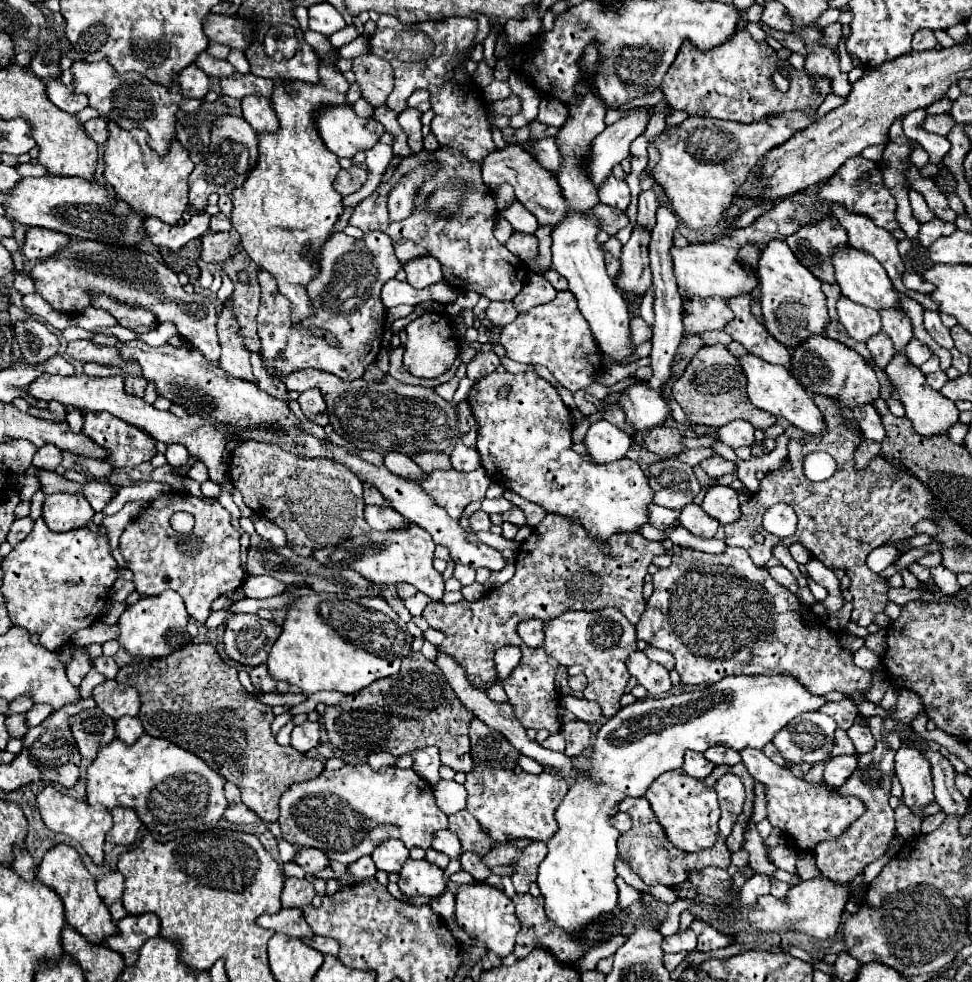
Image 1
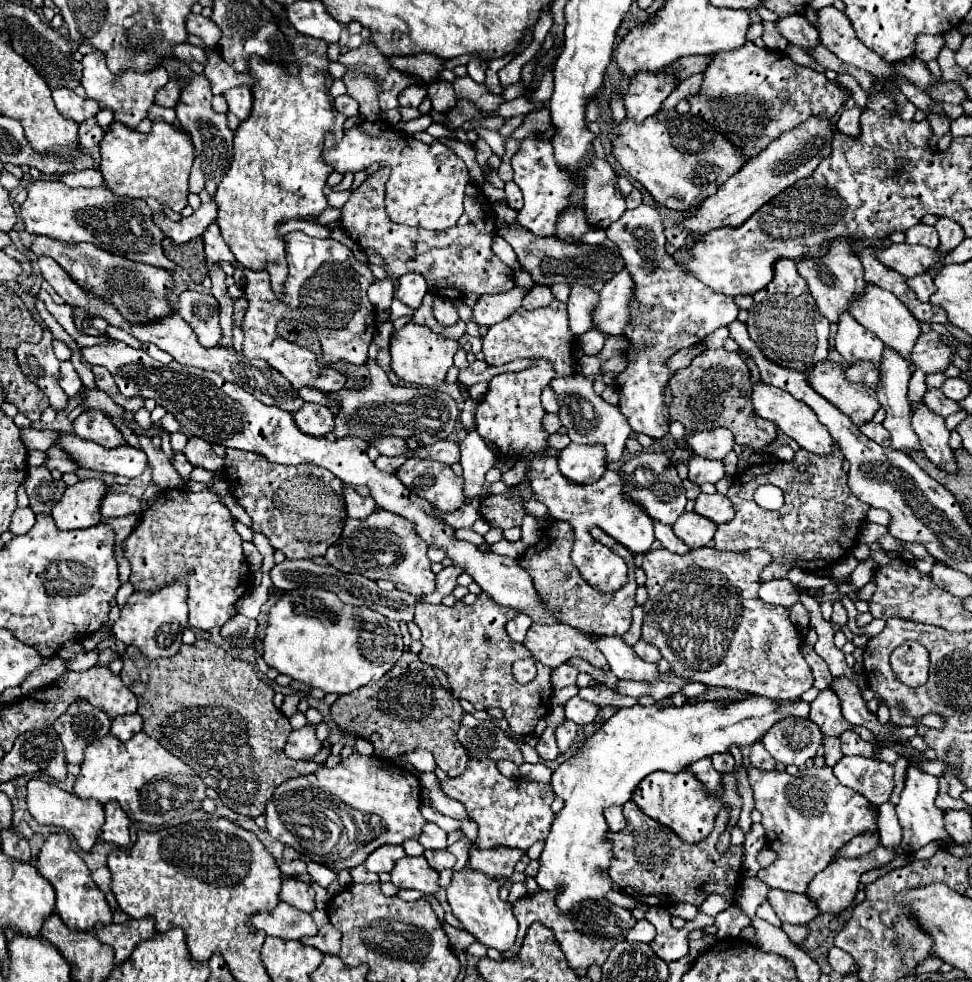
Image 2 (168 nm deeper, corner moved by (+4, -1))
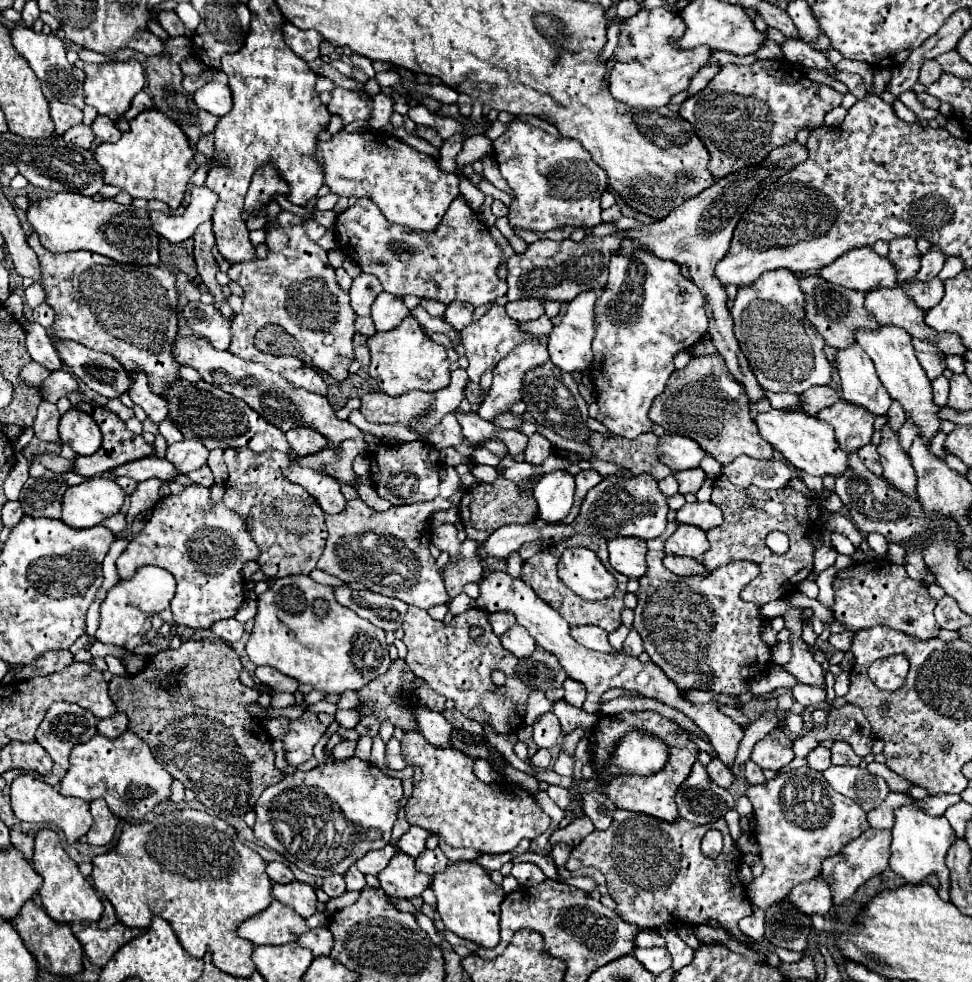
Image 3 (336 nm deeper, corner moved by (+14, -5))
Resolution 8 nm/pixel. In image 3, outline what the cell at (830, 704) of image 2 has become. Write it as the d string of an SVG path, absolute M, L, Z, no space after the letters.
M798 684L792 688L794 700L802 706L812 706L812 708L828 708L826 702L826 690L820 686L808 686L808 684Z

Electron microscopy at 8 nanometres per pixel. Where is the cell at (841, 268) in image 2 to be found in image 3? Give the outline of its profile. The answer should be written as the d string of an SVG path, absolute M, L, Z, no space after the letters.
M798 276L800 288L806 296L804 310L808 314L808 320L816 326L816 330L822 334L828 346L832 348L844 348L854 340L856 328L878 328L878 322L870 312L864 308L864 294L858 290L850 290L844 286L836 286L832 282L826 282L820 276Z

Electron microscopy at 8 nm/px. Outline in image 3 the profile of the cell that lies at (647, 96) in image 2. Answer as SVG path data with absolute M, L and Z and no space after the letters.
M642 8L636 16L628 18L614 50L616 66L610 74L610 94L630 108L650 110L666 106L674 94L682 92L688 80L706 64L710 48L696 48L690 52L672 48L670 38L680 36L680 32L684 32L684 22L676 10Z

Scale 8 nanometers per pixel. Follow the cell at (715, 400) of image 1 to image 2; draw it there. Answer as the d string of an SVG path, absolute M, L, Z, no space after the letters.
M724 348L704 350L694 362L678 370L670 378L672 406L670 420L684 424L688 430L710 430L710 428L728 428L734 434L734 442L754 452L762 452L770 442L778 438L778 428L774 422L762 420L754 414L750 392L750 372L740 352L728 352Z

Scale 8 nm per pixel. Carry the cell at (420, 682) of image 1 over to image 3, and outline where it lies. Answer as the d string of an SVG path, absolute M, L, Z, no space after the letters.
M396 660L390 670L382 676L378 676L376 680L372 680L370 684L366 684L364 688L358 690L360 694L360 704L358 704L358 714L360 714L360 722L356 724L356 732L360 736L370 736L374 738L378 734L378 728L384 720L392 722L396 728L402 728L404 732L410 730L418 730L418 722L416 722L416 708L418 706L426 706L434 712L442 712L444 710L444 702L446 698L440 696L438 692L434 692L428 684L424 684L424 680L420 680L404 660Z

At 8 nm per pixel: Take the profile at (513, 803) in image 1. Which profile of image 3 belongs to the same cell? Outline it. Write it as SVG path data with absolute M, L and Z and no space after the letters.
M406 732L402 738L402 756L408 760L408 764L422 768L422 782L414 786L414 794L406 804L408 822L422 826L428 832L438 832L452 848L474 848L482 854L484 852L486 854L504 854L504 852L512 852L524 838L528 840L538 838L550 826L550 818L548 814L540 810L540 806L534 800L534 794L530 794L528 790L516 784L508 784L504 780L484 784L482 780L474 776L474 768L472 768L474 760L462 754L460 750L436 748L428 744L428 740L420 732Z

